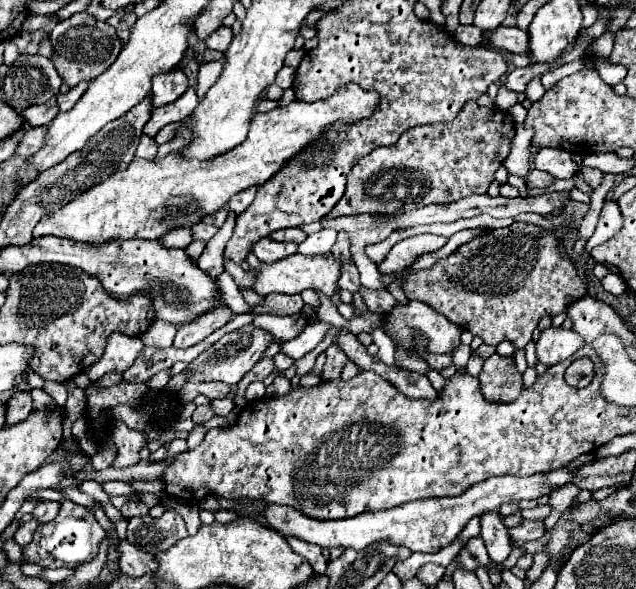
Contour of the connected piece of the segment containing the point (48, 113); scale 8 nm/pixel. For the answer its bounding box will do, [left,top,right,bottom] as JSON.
[23,96,59,126]

